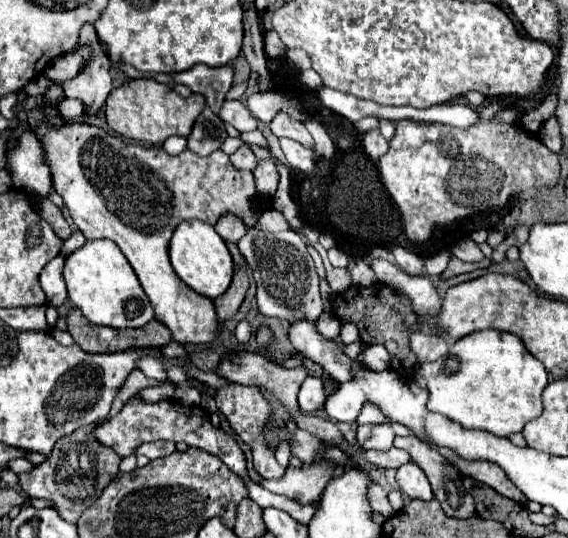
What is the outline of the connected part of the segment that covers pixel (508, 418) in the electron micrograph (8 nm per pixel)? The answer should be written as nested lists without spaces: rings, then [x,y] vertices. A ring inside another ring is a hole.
[[[506,331],[470,333],[452,343],[444,357],[434,363],[420,363],[416,371],[428,381],[428,409],[454,419],[462,427],[510,437],[542,413],[542,391],[548,373],[522,347],[522,339]]]

